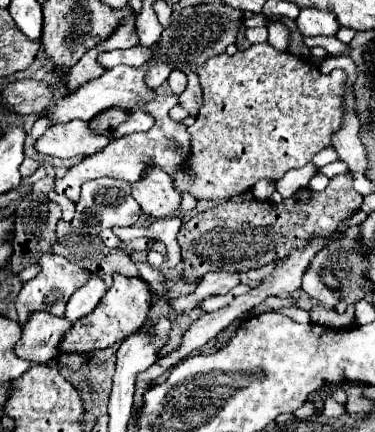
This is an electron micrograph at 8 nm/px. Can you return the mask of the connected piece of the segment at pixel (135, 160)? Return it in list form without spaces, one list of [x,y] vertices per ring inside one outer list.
[[[154,93],[154,99],[150,99],[150,101],[142,101],[138,97],[136,99],[136,109],[142,109],[146,113],[156,115],[156,125],[150,131],[146,131],[146,133],[132,133],[132,135],[126,135],[122,139],[110,141],[108,147],[104,147],[104,151],[98,151],[96,155],[84,157],[84,161],[74,165],[74,167],[70,167],[68,173],[62,179],[56,179],[54,191],[58,195],[64,195],[70,201],[77,203],[80,198],[82,183],[86,183],[90,179],[96,179],[96,177],[114,177],[114,179],[124,179],[124,181],[138,181],[148,165],[164,167],[164,171],[174,177],[176,169],[184,163],[184,159],[188,159],[188,153],[190,153],[190,143],[188,143],[190,135],[186,131],[186,125],[184,123],[176,123],[176,121],[172,121],[168,117],[168,111],[174,105],[178,105],[178,97],[176,95]]]

